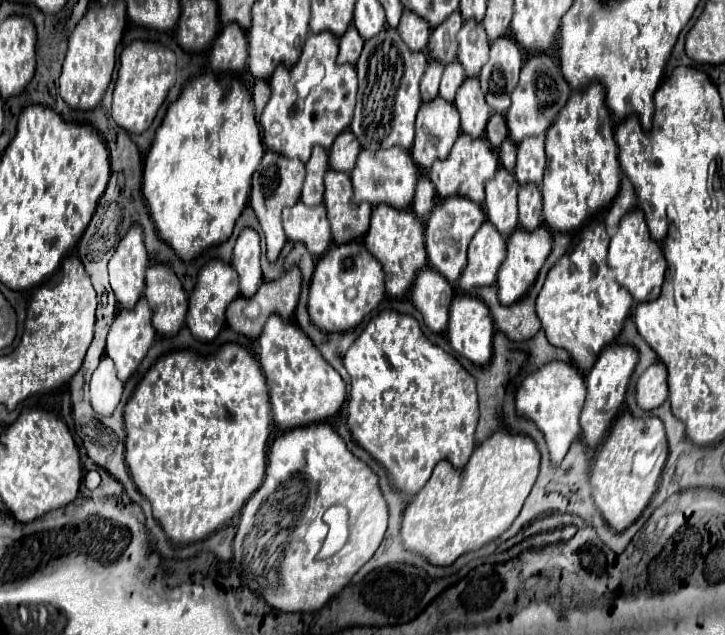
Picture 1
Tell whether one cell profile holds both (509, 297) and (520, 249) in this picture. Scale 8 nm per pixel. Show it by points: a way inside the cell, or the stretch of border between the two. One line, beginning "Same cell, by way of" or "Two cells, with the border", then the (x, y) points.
Same cell, by way of (506, 280)

